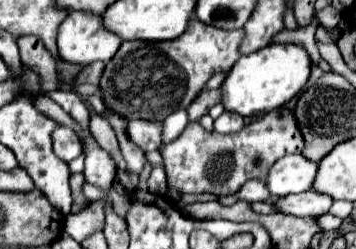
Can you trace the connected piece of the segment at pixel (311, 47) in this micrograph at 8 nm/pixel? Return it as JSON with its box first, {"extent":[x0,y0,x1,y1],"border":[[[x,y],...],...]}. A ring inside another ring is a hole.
{"extent":[271,21,321,65],"border":[[[315,21],[307,29],[295,29],[295,31],[281,29],[277,35],[273,35],[271,43],[297,43],[297,45],[301,45],[309,53],[311,61],[315,65],[319,65],[321,53],[319,53],[317,43],[315,43],[315,29],[317,29],[317,23]]]}

